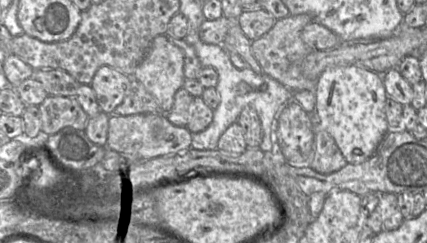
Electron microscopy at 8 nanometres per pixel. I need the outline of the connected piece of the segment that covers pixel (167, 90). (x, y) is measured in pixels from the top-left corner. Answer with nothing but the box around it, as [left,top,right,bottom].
[132,34,185,114]

